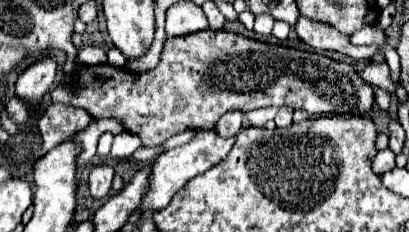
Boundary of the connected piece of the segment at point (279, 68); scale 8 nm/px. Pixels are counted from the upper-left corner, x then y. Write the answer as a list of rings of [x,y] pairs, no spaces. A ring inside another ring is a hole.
[[[209,29],[203,33],[193,33],[191,37],[169,37],[161,53],[161,65],[151,71],[131,75],[125,69],[113,67],[109,63],[85,67],[83,71],[79,71],[77,85],[59,85],[51,93],[51,97],[53,101],[73,103],[75,107],[87,109],[93,119],[119,119],[127,131],[141,137],[143,147],[159,147],[173,133],[185,129],[211,129],[215,127],[215,121],[219,121],[219,117],[227,111],[247,113],[259,107],[287,105],[291,109],[305,109],[309,115],[365,115],[375,105],[373,87],[367,85],[347,63],[339,63],[317,53],[289,49],[283,45],[267,45],[227,31],[211,33]]]

